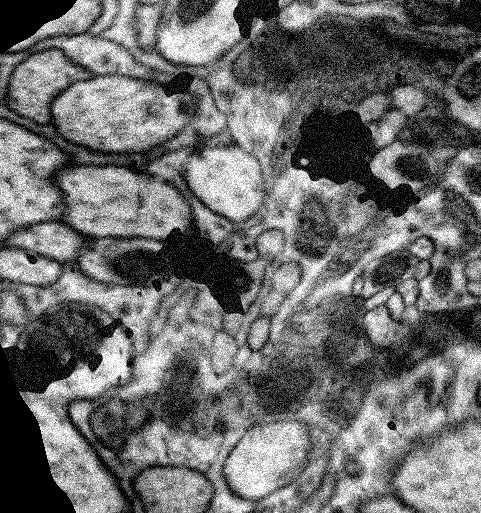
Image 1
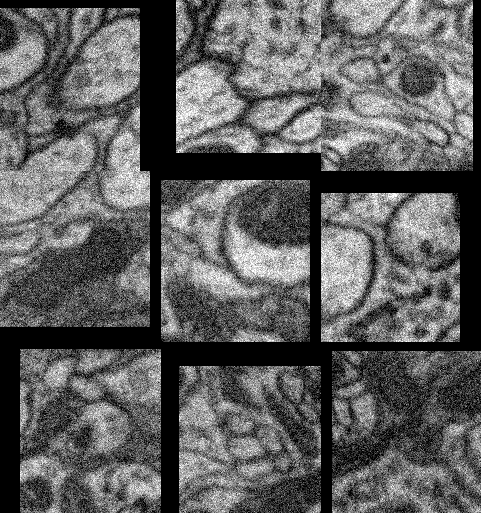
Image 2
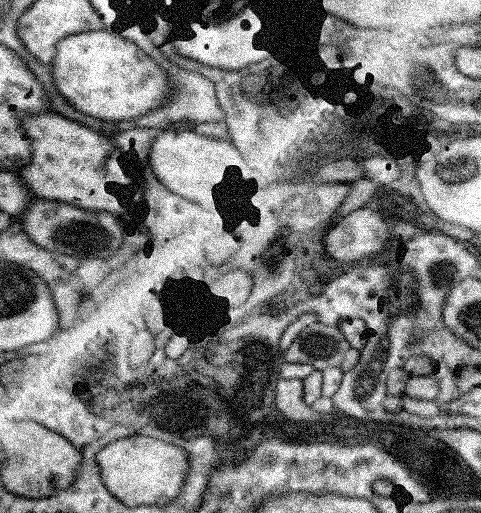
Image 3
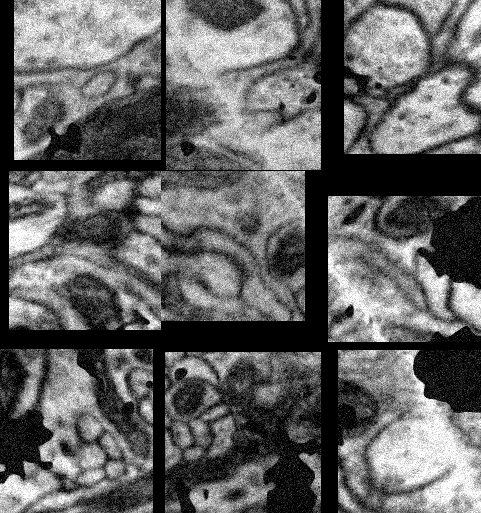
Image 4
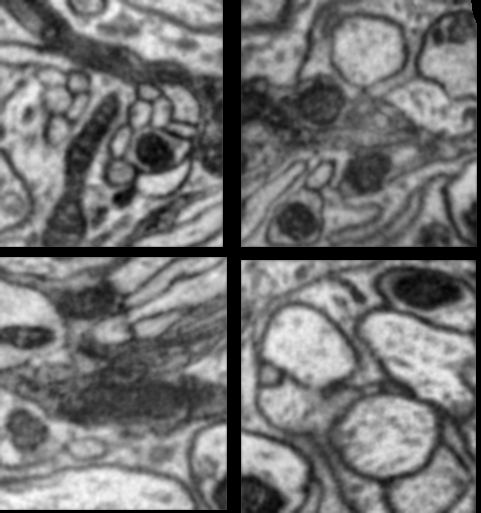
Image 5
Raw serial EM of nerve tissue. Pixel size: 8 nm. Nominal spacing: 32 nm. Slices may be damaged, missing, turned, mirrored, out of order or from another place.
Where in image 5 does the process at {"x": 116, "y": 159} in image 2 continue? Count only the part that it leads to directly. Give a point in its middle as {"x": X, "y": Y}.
{"x": 428, "y": 359}

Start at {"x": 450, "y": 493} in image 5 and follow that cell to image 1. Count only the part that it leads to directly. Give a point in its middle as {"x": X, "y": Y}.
{"x": 38, "y": 79}

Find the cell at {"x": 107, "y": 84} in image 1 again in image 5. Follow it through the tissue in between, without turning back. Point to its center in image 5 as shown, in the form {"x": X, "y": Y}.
{"x": 395, "y": 435}

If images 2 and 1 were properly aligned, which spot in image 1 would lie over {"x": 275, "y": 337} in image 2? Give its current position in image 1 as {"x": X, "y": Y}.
{"x": 130, "y": 437}

